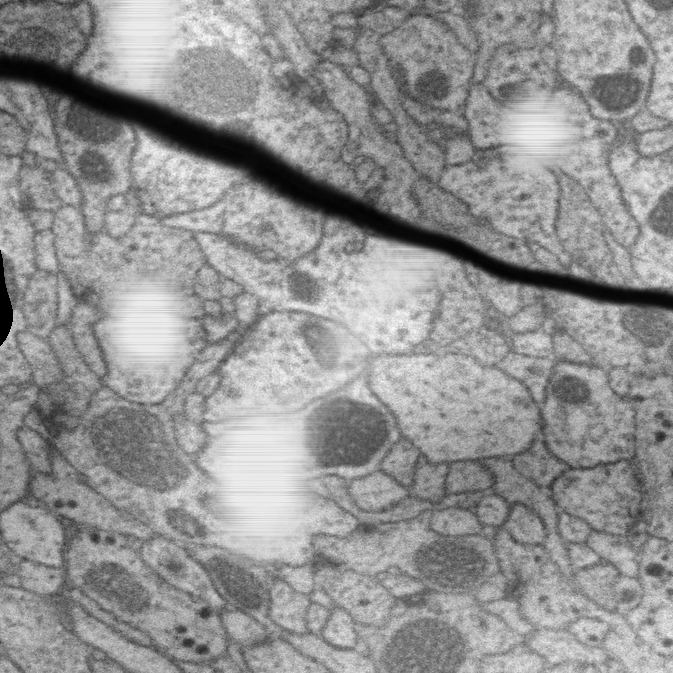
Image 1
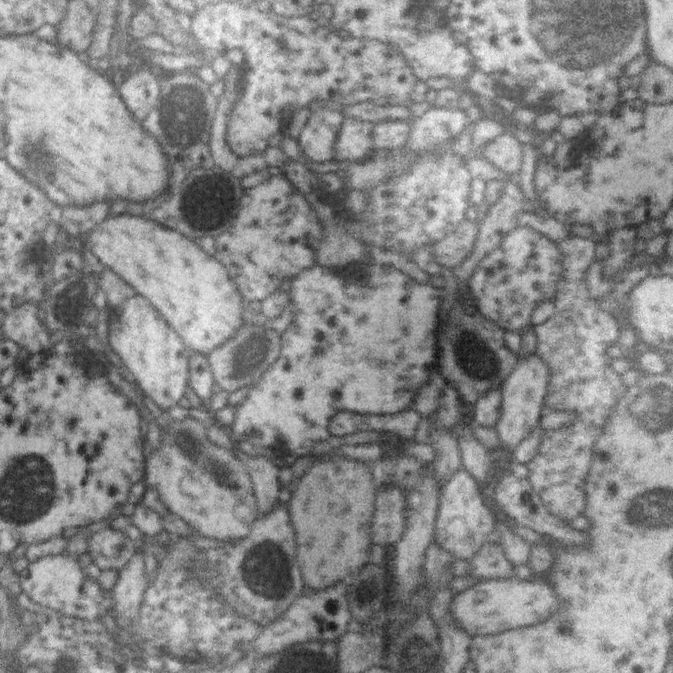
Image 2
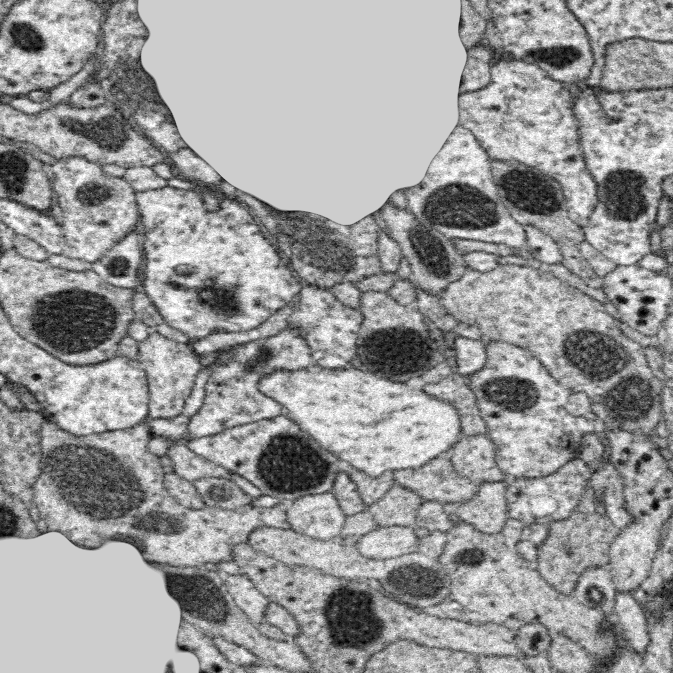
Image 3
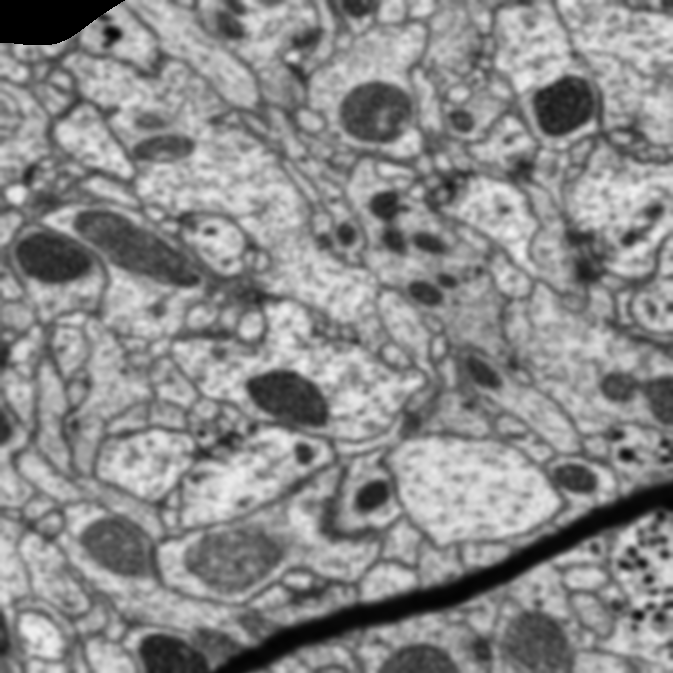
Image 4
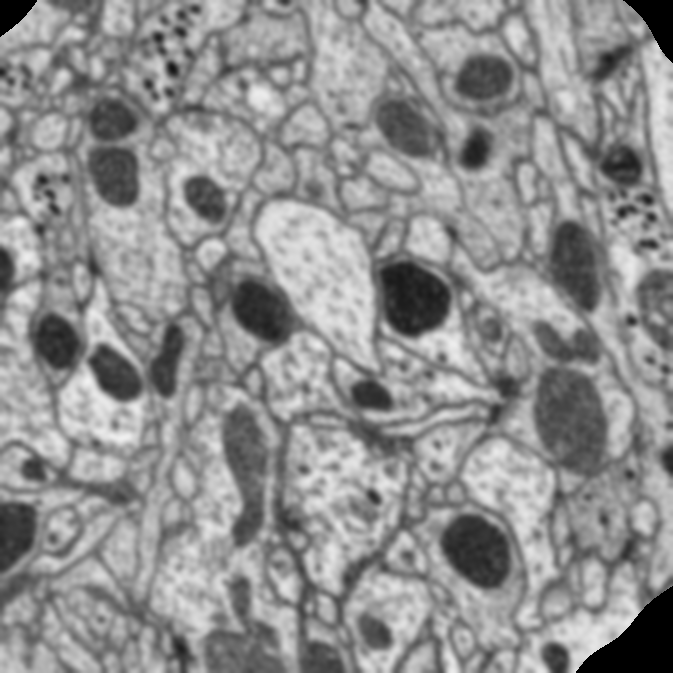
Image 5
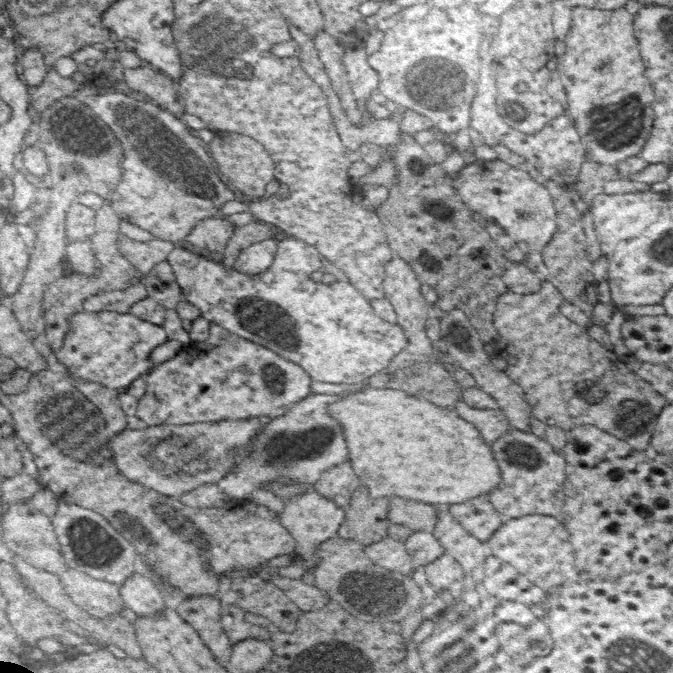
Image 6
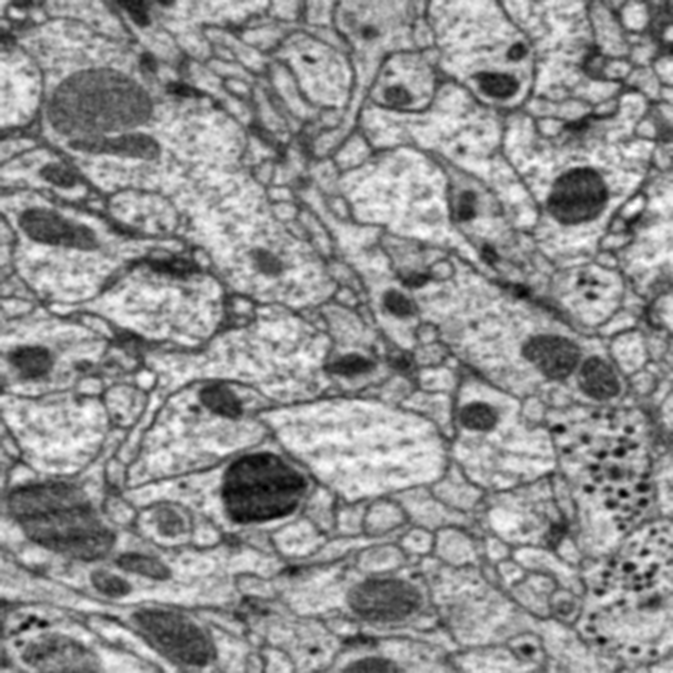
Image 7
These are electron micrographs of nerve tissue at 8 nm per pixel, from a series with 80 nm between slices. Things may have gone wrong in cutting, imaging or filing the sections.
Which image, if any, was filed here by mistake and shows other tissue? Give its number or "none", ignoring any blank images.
2

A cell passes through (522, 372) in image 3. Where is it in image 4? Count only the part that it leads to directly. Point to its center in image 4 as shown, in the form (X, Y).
(588, 486)

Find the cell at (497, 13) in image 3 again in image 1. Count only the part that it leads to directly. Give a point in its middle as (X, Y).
(601, 51)

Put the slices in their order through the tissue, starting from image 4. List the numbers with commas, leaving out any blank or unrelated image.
4, 6, 1, 7, 5, 3

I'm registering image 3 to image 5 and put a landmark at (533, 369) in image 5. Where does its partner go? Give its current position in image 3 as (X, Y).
(157, 492)

